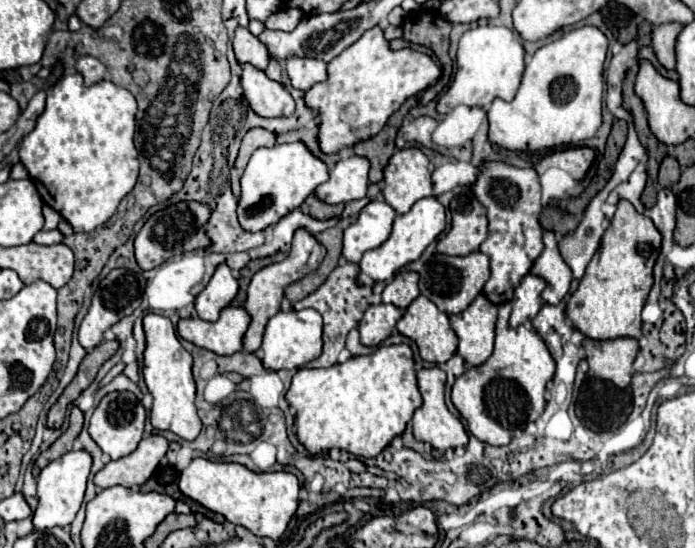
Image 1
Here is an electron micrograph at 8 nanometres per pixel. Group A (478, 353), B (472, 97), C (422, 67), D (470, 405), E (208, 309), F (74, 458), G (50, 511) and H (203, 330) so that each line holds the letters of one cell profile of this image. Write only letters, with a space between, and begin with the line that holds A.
A
B
C
D
E
F G
H

